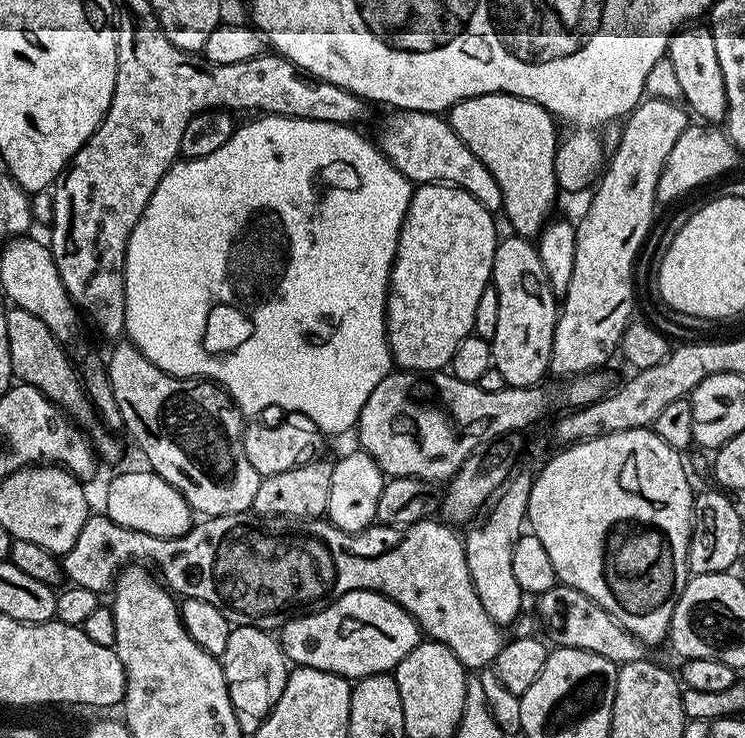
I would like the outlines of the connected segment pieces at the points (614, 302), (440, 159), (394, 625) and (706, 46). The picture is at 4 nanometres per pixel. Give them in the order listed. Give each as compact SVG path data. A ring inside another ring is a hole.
M648 98L628 113L623 124L620 141L617 142L613 152L611 149L606 167L591 193L592 201L589 202L584 217L575 225L574 270L570 277L570 286L558 308L554 342L548 363L548 371L553 377L556 375L560 376L559 378L567 378L583 372L603 369L604 363L612 355L614 357L617 355L622 334L634 316L632 303L638 295L634 283L636 261L654 223L652 211L658 207L656 199L658 178L662 174L666 158L670 158L670 150L674 150L674 142L678 142L678 137L690 127L690 116L677 101Z
M396 110L384 120L380 128L378 147L382 155L387 158L413 185L422 184L453 184L455 188L462 189L470 194L486 210L493 214L502 209L502 190L498 190L498 182L494 182L494 174L478 162L478 158L454 134L443 115L434 112L405 112Z
M370 590L342 594L308 616L294 617L278 632L279 644L293 665L333 672L349 682L379 672L391 673L421 639L421 630L409 612L398 602Z
M685 26L676 29L676 33L668 40L666 59L674 66L680 95L683 103L690 109L691 115L709 125L716 126L728 114L726 84L722 82L722 66L718 66L718 53L714 51L711 28L696 27L700 26Z

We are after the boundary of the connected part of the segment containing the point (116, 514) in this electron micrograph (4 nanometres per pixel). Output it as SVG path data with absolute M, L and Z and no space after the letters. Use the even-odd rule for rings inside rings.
M143 471L124 472L113 478L112 485L108 488L108 517L130 530L142 530L146 534L161 538L181 536L189 532L194 523L194 513L186 498L157 472Z

